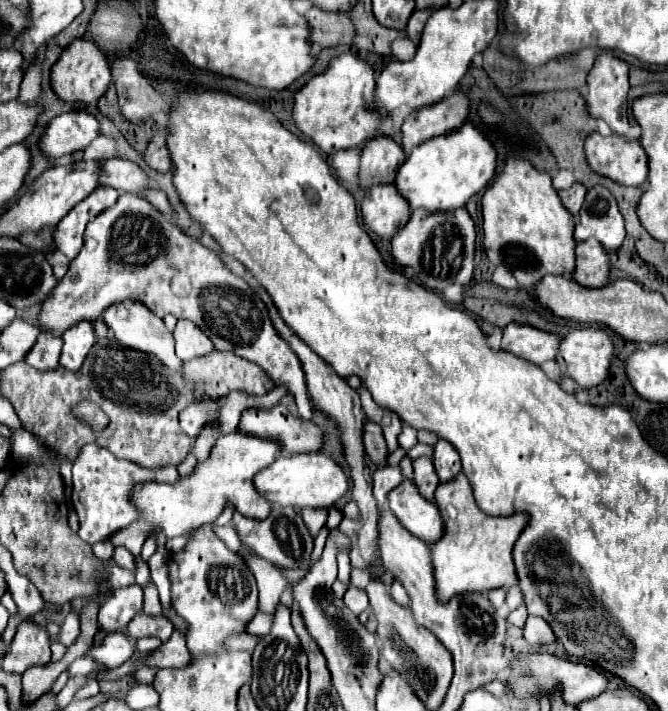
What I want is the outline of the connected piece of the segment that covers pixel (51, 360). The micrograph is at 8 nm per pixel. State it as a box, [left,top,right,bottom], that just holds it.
[24,333,62,371]

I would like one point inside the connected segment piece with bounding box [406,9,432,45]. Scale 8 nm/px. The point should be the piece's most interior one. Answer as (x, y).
(418, 20)

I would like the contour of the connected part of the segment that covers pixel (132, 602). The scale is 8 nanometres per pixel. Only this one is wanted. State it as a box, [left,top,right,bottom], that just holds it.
[98,585,142,633]

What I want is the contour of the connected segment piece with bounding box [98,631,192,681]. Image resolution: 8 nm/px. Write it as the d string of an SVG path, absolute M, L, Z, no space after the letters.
M174 631L170 641L166 641L160 649L152 651L152 653L136 653L132 659L128 659L126 663L122 663L120 667L106 671L98 677L98 681L104 679L120 679L124 677L128 671L140 669L144 665L148 667L174 667L174 665L190 665L192 663L192 655L186 647L185 637L182 637L178 631Z

